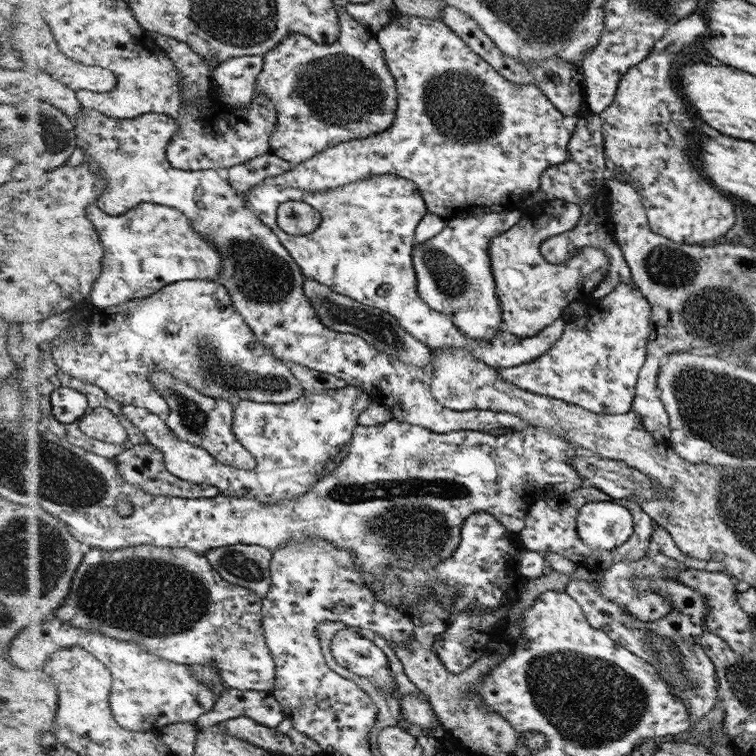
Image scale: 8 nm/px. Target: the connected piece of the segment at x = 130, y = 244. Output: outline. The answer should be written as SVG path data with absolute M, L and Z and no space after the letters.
M143 205L140 207L139 211L126 213L124 218L117 218L111 214L106 214L106 211L100 211L96 206L88 207L88 216L94 221L97 226L99 233L101 234L103 243L105 244L105 257L104 257L104 272L102 276L98 277L96 284L94 285L94 294L91 294L91 301L93 307L108 308L111 306L116 306L119 304L124 304L126 301L132 301L138 299L144 299L152 297L154 294L160 293L165 286L180 282L180 281L190 281L196 279L208 279L208 278L218 278L223 274L224 270L224 257L222 251L202 233L197 231L197 228L193 225L193 220L180 209L164 206L164 205Z

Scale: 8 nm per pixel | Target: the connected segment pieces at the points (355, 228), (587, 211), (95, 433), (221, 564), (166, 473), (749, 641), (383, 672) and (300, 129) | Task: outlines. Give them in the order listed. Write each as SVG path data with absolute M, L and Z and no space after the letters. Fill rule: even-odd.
M379 174L326 192L280 186L275 183L274 177L272 180L272 184L262 183L250 190L248 207L252 212L257 213L268 226L271 226L272 230L276 231L276 237L284 249L290 253L292 259L300 266L302 274L320 284L329 286L337 294L363 305L376 307L382 312L390 313L406 330L428 348L431 348L432 351L436 348L463 348L470 350L472 354L492 368L509 369L536 360L562 337L563 330L567 326L567 320L563 317L535 337L520 338L519 335L502 330L496 333L491 341L476 340L464 334L448 315L435 311L431 306L428 306L427 302L424 302L422 296L418 294L418 278L415 274L413 254L415 228L427 210L417 185L411 180L390 174ZM288 201L306 202L320 211L323 220L319 228L302 236L294 236L284 232L277 225L277 208Z
M586 111L571 134L571 161L553 165L543 171L540 176L539 189L545 194L545 200L567 199L568 202L579 203L582 207L582 222L574 229L564 233L562 237L547 238L542 244L542 255L548 262L562 264L568 262L585 246L599 247L608 257L608 278L600 282L600 290L596 290L593 298L601 300L612 292L621 282L633 282L631 270L628 268L619 244L613 238L610 207L607 202L605 166L606 156L603 139L603 117L599 113Z
M100 407L80 420L81 430L88 436L109 443L124 444L130 440L122 420L109 408Z
M239 544L216 547L204 556L210 559L223 578L248 587L267 597L272 588L274 551L260 545Z
M150 442L138 444L138 446L134 446L134 448L130 448L130 450L115 456L114 459L119 473L128 482L141 486L141 488L147 490L150 494L194 499L215 498L217 495L220 495L217 486L193 483L173 474L171 470L168 470L164 450L159 446L154 446Z
M688 567L687 572L680 572L677 580L689 586L692 590L697 590L706 599L707 608L709 611L703 618L706 631L715 632L716 635L721 636L724 640L730 643L732 650L736 654L747 654L755 647L755 641L751 634L751 621L753 617L747 613L739 605L736 595L736 586L732 582L730 576L726 576L726 572L709 572L706 570L697 570Z
M354 627L340 631L329 642L329 649L336 664L374 681L382 692L390 692L397 687L388 669L388 661L384 651L366 638L362 637Z
M345 8L340 9L339 12L342 33L337 38L336 42L326 45L313 42L307 35L292 34L292 36L288 37L276 50L272 50L272 52L266 54L266 64L257 81L259 94L271 96L276 103L276 110L278 111L278 124L276 125L276 132L273 134L271 140L272 152L274 152L274 154L276 152L276 156L282 158L284 161L290 162L293 166L308 161L315 157L316 154L323 153L328 148L339 145L342 142L371 138L378 133L382 133L383 130L390 129L398 113L398 84L395 83L394 75L387 66L383 50L376 41L375 33L368 30L367 27L362 26L362 24L358 24L358 22L348 14Z

